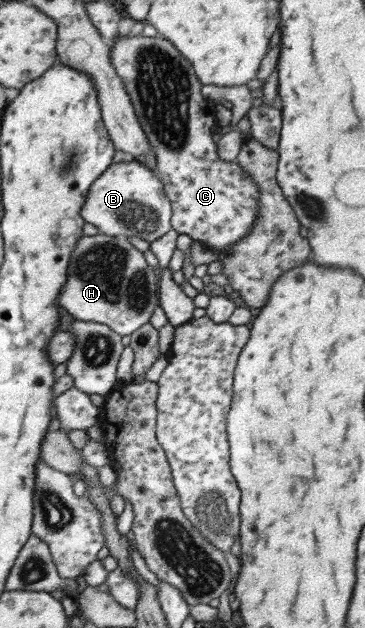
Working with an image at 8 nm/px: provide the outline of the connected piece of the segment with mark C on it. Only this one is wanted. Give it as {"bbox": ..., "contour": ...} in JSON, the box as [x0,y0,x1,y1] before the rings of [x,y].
{"bbox":[109,35,259,252],"contour":[[[118,35],[112,41],[109,47],[110,64],[124,85],[137,121],[155,156],[154,172],[171,207],[171,229],[178,234],[187,234],[193,241],[202,241],[216,252],[230,248],[252,230],[254,218],[258,218],[259,191],[235,160],[224,162],[217,157],[216,145],[212,141],[212,133],[218,126],[213,113],[215,103],[202,96],[202,84],[196,78],[193,66],[164,37]]]}

